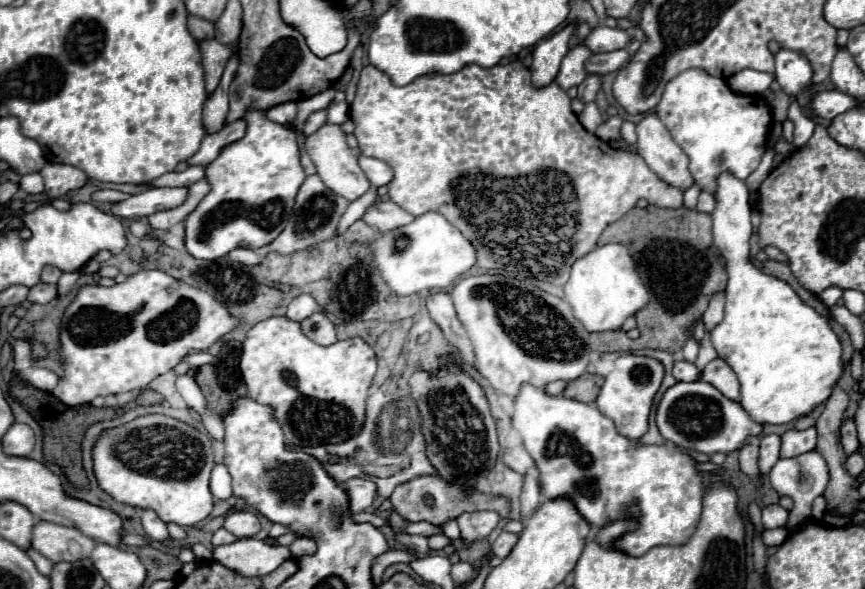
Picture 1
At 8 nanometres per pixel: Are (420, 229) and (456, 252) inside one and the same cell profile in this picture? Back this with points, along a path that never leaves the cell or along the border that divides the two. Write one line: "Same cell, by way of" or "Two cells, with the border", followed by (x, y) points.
Same cell, by way of (436, 244)

